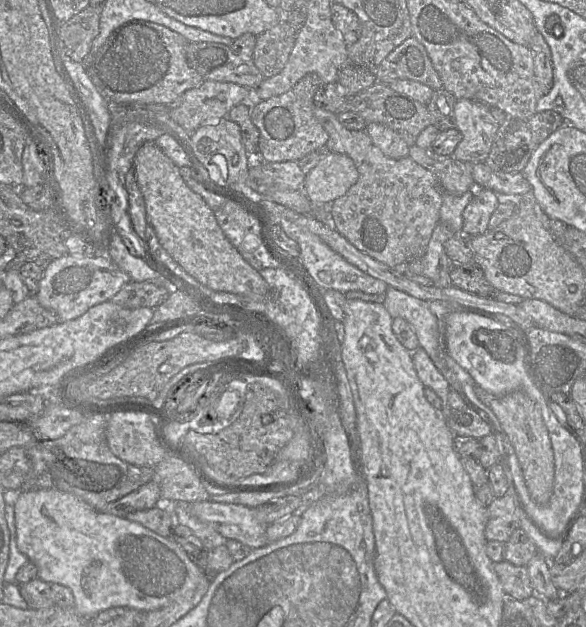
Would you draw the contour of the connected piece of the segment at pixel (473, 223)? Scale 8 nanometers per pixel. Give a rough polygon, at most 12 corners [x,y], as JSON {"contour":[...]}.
{"contour":[[475,187],[463,211],[461,234],[471,238],[488,230],[499,204],[492,190]]}

